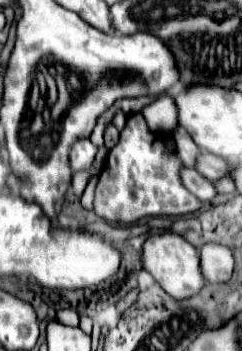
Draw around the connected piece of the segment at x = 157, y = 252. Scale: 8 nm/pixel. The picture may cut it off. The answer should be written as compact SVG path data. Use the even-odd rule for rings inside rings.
M164 233L164 235L148 237L148 241L144 243L142 263L144 263L144 269L174 299L190 299L190 297L198 295L206 287L202 267L200 267L200 251L194 245L190 245L184 237L176 235L176 233Z

